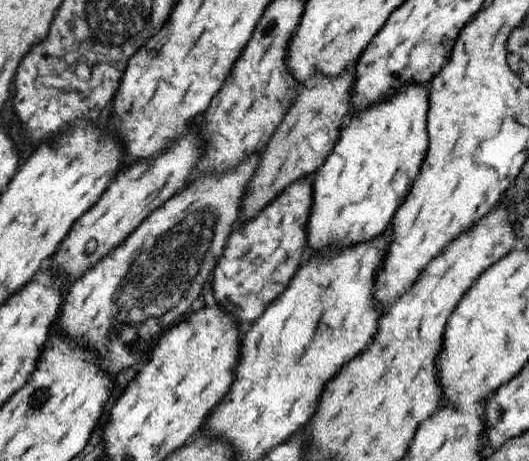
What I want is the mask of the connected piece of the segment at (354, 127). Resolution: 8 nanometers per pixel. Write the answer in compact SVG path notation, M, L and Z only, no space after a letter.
M408 84L398 88L398 92L386 96L384 100L380 102L374 102L370 106L360 110L359 115L354 115L348 118L345 125L341 128L339 133L338 141L332 149L331 155L328 156L324 163L317 169L315 179L312 181L312 187L315 189L314 201L310 213L310 219L308 219L308 225L306 225L306 236L308 236L308 245L305 260L309 258L314 252L320 254L320 250L324 250L326 246L332 246L332 248L344 248L344 246L350 246L350 244L358 244L358 242L364 242L382 234L387 231L393 220L394 213L406 197L410 193L410 187L414 183L415 177L418 177L420 169L422 169L422 161L426 157L428 150L428 132L427 132L427 121L428 121L428 109L430 109L430 95L429 84Z

